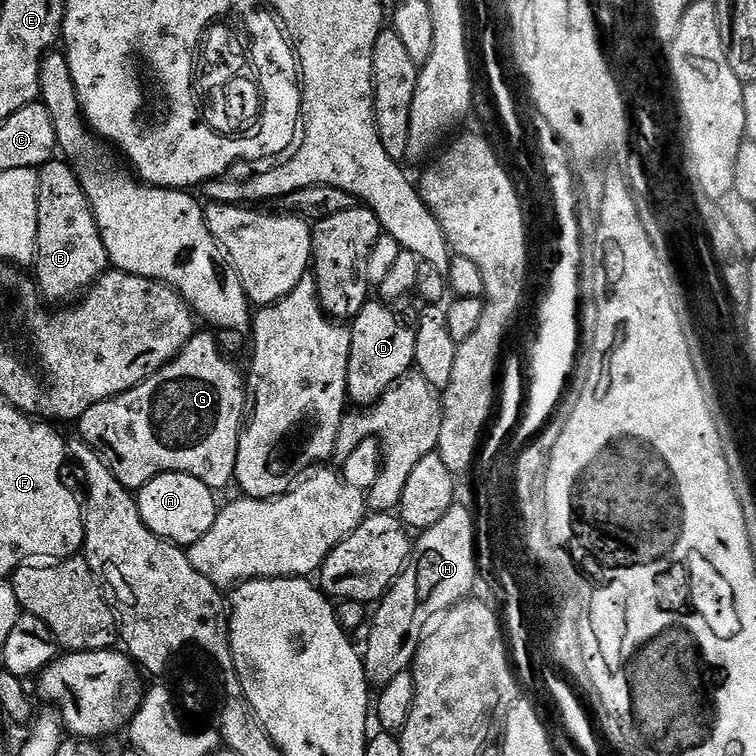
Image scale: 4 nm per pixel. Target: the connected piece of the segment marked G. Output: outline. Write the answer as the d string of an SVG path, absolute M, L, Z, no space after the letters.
M197 331L196 335L190 338L190 342L186 342L186 346L174 359L168 361L167 364L161 366L152 376L148 376L138 386L134 386L130 390L126 390L121 396L110 398L106 402L98 402L98 406L90 406L90 410L86 410L86 414L82 414L78 421L79 439L85 440L102 458L102 462L106 462L108 469L114 474L114 478L118 478L118 482L122 482L122 486L126 486L129 490L139 490L144 487L146 482L150 482L158 474L166 474L167 472L181 472L182 474L190 474L194 478L198 478L207 488L213 490L221 490L229 483L230 485L236 479L236 463L238 462L238 442L240 434L244 430L246 423L246 376L239 372L226 357L220 353L220 348L216 345L216 340L211 336L211 331Z

